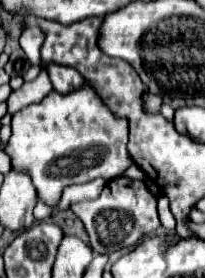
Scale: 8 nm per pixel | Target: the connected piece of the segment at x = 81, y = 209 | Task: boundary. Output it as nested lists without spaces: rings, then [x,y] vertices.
[[[117,177],[109,181],[95,201],[77,203],[71,207],[71,211],[83,221],[91,239],[91,249],[105,255],[135,245],[141,237],[151,235],[161,227],[157,215],[157,197],[147,189],[145,181],[135,181],[127,177]]]

